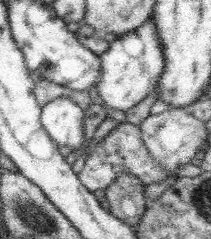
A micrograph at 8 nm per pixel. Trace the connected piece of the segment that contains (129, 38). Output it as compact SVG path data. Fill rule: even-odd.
M152 17L136 30L117 35L114 41L109 42L109 47L99 55L102 74L96 86L100 98L109 109L126 113L157 88L159 78L165 69L161 46L163 44L159 41L155 20Z

